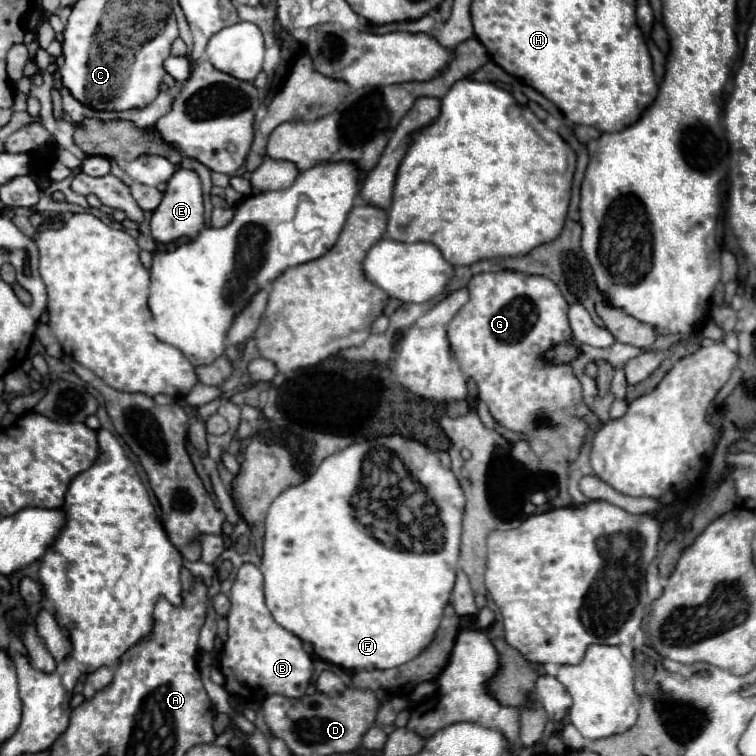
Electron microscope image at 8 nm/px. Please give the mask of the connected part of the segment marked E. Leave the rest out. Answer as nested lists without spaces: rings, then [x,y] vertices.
[[[179,168],[169,178],[167,188],[163,192],[163,200],[161,200],[159,208],[151,216],[151,236],[157,242],[163,242],[163,244],[171,242],[171,240],[177,240],[181,236],[195,238],[199,234],[199,230],[205,226],[203,212],[205,212],[203,210],[203,188],[201,188],[199,174],[195,170]]]

